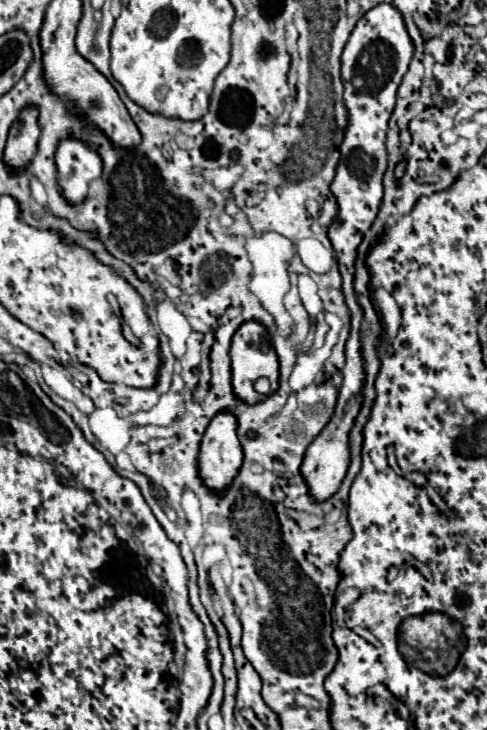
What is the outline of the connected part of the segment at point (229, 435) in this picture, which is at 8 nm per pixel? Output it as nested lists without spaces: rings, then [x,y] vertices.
[[[231,411],[217,413],[201,441],[199,475],[207,487],[221,491],[239,473],[243,449],[237,439],[237,417]]]

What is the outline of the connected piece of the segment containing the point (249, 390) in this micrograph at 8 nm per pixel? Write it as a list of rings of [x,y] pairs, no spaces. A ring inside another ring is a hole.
[[[259,321],[243,323],[237,329],[237,333],[233,335],[233,341],[231,341],[231,371],[233,371],[233,391],[245,403],[259,403],[259,401],[265,399],[263,395],[259,395],[253,389],[253,383],[259,377],[267,377],[271,381],[271,391],[277,391],[277,387],[279,387],[277,353],[275,353],[273,345],[271,345],[271,335],[269,335],[267,327],[261,325]]]

